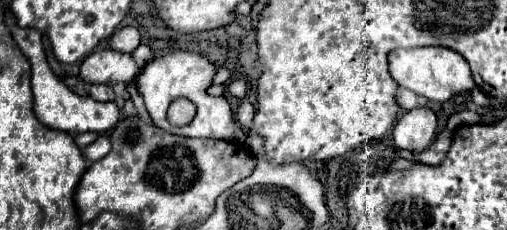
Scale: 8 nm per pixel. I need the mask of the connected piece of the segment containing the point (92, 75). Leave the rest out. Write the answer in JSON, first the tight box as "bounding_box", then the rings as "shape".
{"bounding_box":[79,48,139,84],"shape":[[[111,48],[89,54],[83,64],[79,78],[87,84],[129,84],[139,74],[139,66],[129,54],[115,52]]]}

